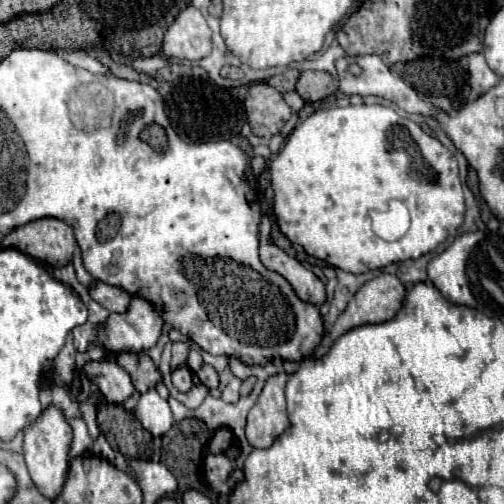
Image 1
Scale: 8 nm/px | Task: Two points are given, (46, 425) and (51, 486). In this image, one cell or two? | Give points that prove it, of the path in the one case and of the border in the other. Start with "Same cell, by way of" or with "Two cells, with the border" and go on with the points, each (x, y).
Same cell, by way of (53, 433), (57, 478)

